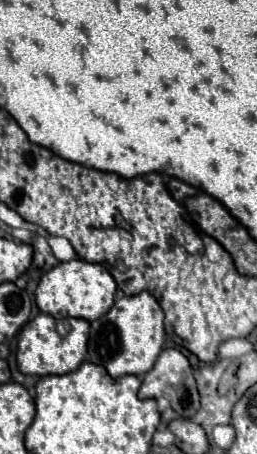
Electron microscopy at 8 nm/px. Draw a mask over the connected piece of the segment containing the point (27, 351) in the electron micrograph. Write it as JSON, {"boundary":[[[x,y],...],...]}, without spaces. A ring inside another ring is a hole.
{"boundary":[[[39,313],[33,321],[29,321],[21,333],[17,343],[17,365],[25,375],[63,375],[75,371],[87,353],[87,335],[89,321],[85,319],[55,319],[51,315]]]}

